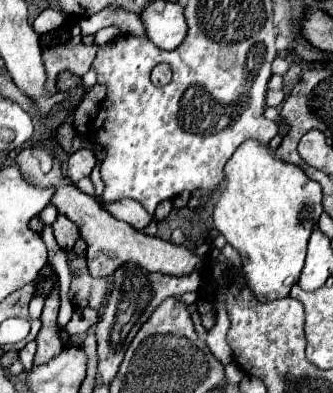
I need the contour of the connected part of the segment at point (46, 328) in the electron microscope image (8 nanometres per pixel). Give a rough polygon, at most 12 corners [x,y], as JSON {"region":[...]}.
{"region":[[51,265],[41,277],[53,281],[41,313],[35,363],[63,349],[57,327],[59,281]]}

